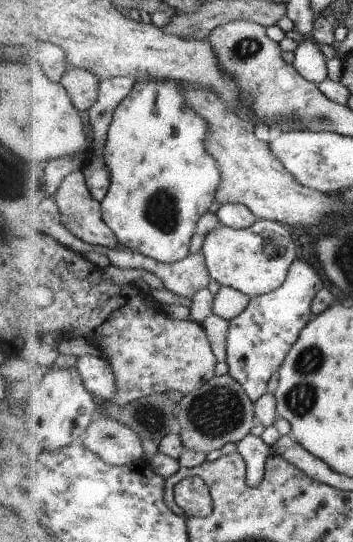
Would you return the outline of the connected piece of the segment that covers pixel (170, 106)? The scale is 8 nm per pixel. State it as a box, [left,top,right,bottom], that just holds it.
[101,79,224,263]

